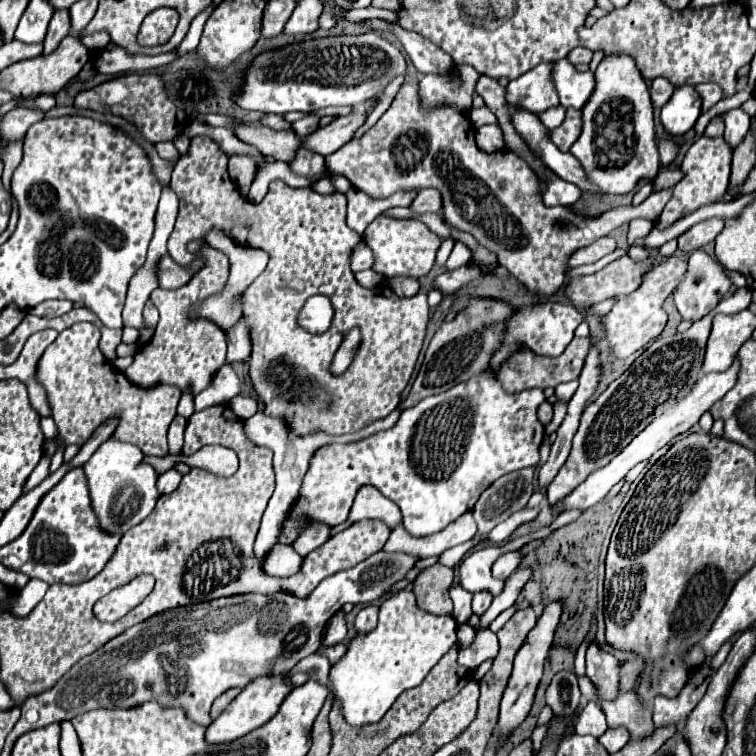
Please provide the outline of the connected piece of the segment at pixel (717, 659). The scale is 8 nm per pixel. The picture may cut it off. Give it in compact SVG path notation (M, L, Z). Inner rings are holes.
M727 641L721 646L721 648L711 661L711 667L714 671L716 671L725 662L731 648L732 643L730 641Z

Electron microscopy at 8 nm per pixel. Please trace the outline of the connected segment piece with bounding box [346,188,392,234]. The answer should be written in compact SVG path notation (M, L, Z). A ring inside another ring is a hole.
M350 188L346 192L346 200L348 200L348 218L346 218L346 222L358 234L362 234L366 230L366 226L380 212L386 212L386 210L392 208L392 202L388 198L374 200L374 198L370 198L368 194L364 194L364 192L356 190L356 188Z

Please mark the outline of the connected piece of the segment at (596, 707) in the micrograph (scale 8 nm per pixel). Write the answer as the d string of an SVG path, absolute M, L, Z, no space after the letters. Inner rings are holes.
M588 702L580 712L580 718L576 724L576 734L592 734L592 736L600 738L606 730L608 730L608 724L606 724L606 716L604 716L600 704Z

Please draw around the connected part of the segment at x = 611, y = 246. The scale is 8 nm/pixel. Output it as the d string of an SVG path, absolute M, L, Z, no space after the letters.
M604 236L604 238L596 240L594 244L590 244L590 246L586 246L586 248L580 248L578 252L574 252L568 262L570 262L572 268L574 268L574 266L580 266L580 264L590 264L590 262L596 262L596 260L600 260L602 256L610 254L612 250L616 250L616 240L610 238L610 236Z

